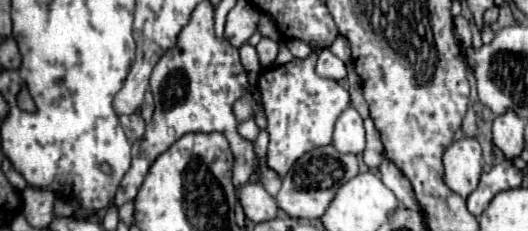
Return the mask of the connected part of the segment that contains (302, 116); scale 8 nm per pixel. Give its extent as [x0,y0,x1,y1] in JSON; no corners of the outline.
[256,52,350,178]

